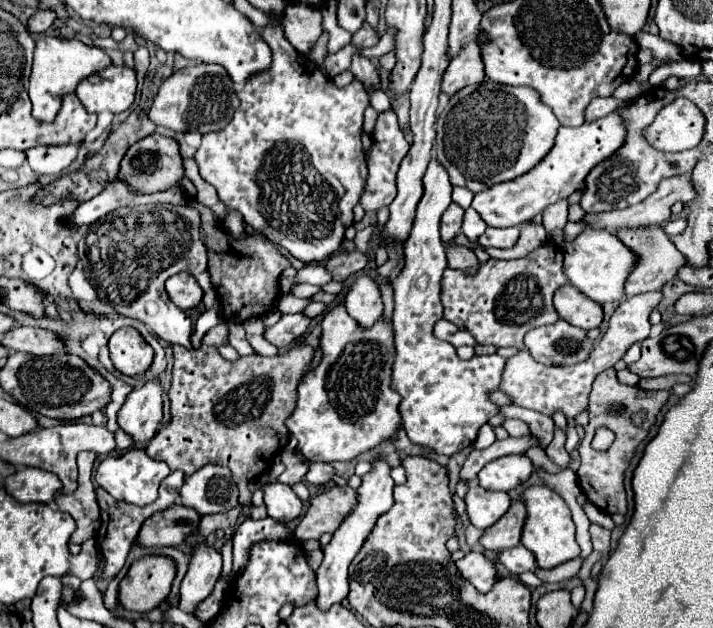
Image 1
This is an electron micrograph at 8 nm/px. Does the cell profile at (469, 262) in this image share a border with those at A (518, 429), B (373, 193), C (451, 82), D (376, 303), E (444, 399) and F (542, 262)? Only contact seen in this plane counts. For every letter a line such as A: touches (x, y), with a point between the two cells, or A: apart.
A: apart
B: apart
C: apart
D: apart
E: touches (445, 256)
F: touches (464, 272)

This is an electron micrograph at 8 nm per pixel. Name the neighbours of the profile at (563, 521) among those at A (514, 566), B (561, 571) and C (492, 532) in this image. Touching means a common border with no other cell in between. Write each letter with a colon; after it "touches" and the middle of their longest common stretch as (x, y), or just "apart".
A: touches (530, 551)
B: touches (558, 564)
C: touches (525, 518)

